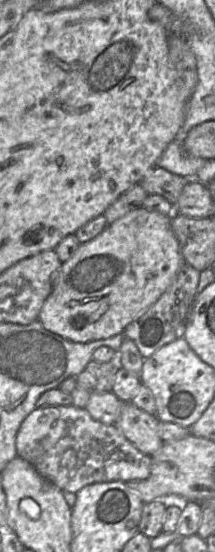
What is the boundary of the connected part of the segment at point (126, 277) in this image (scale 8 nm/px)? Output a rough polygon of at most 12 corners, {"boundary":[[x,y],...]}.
{"boundary":[[171,216],[110,223],[53,277],[38,321],[111,338],[185,260]]}

